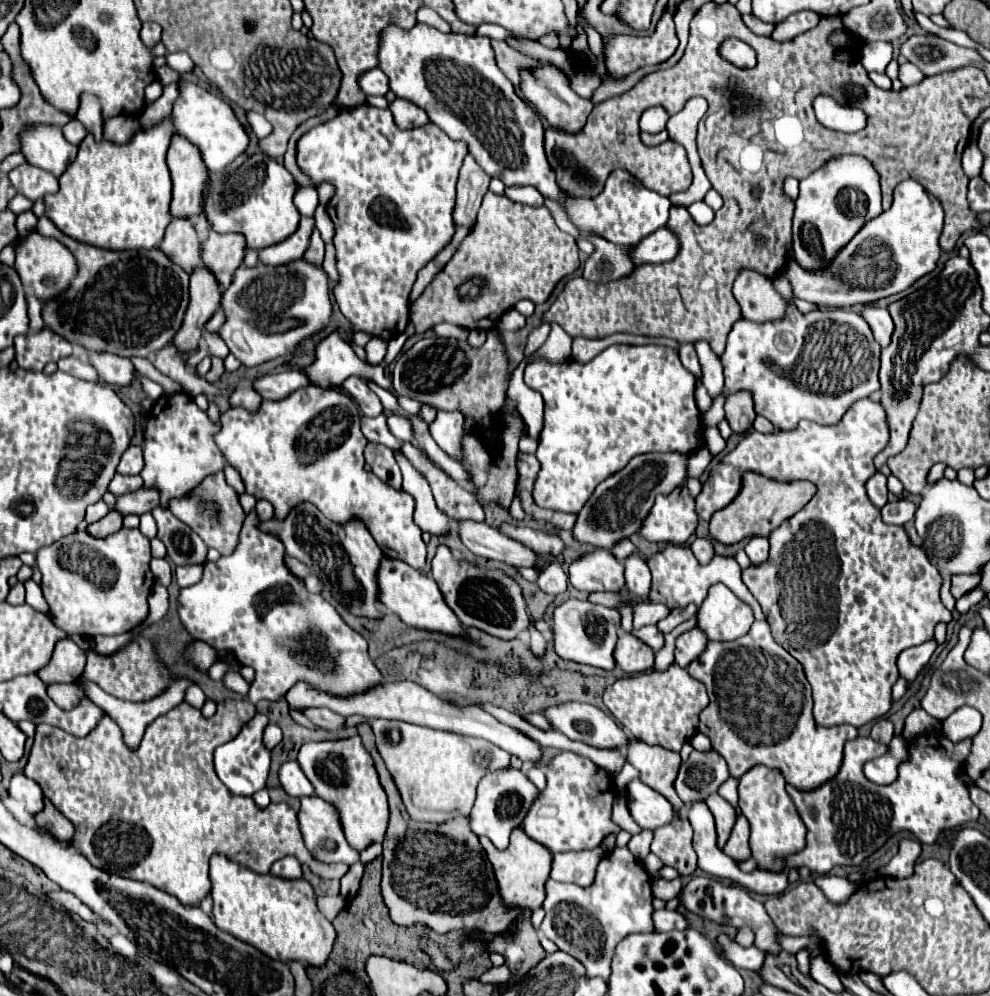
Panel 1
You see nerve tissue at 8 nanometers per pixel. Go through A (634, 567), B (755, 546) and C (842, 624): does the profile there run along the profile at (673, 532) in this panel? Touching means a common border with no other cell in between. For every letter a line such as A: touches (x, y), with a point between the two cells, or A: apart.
A: apart
B: apart
C: touches (695, 509)

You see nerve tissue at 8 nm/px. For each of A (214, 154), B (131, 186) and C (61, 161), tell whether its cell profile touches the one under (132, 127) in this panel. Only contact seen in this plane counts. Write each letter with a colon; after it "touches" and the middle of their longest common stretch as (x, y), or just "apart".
A: apart
B: touches (126, 142)
C: apart

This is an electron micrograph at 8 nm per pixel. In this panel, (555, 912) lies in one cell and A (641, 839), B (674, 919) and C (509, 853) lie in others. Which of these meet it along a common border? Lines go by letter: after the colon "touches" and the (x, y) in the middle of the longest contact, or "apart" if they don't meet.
A: touches (633, 854)
B: touches (652, 921)
C: touches (544, 891)

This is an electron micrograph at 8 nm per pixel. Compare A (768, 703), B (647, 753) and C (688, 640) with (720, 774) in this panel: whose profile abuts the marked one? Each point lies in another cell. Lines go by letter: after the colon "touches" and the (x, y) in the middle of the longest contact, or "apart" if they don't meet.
A: touches (724, 759)
B: touches (675, 789)
C: apart

